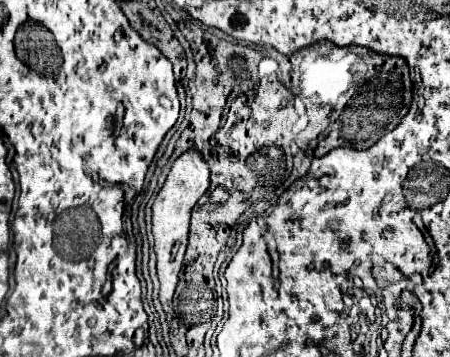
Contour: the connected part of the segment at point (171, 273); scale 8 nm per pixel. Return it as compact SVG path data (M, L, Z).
M187 149L181 157L175 159L165 185L157 193L153 201L153 237L155 237L155 253L157 253L157 275L161 283L161 305L170 323L175 319L173 310L173 296L177 287L177 275L183 265L183 255L187 247L187 233L189 233L189 217L193 205L205 195L205 189L211 185L211 171L197 149Z

